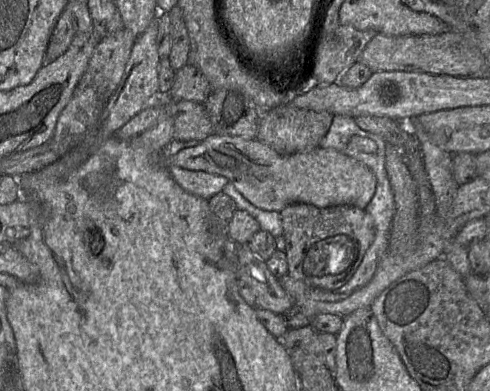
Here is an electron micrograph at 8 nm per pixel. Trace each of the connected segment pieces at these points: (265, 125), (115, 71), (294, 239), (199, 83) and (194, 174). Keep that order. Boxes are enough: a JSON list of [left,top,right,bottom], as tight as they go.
[[256,104,334,155],[80,26,135,101],[280,203,375,291],[169,64,210,103],[168,166,229,200]]

